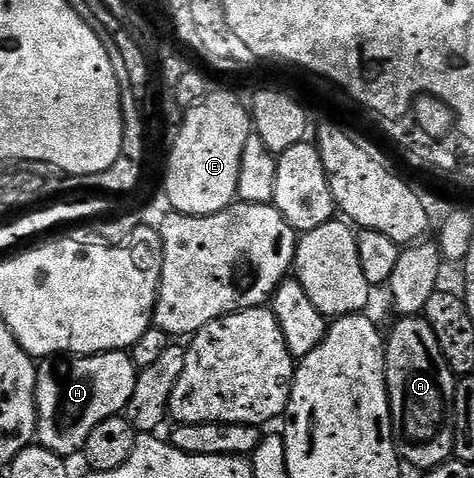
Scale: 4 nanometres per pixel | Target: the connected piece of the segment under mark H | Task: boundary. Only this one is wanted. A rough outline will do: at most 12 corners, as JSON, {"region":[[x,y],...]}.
{"region":[[128,351],[49,357],[36,368],[36,439],[79,456],[121,414]]}

